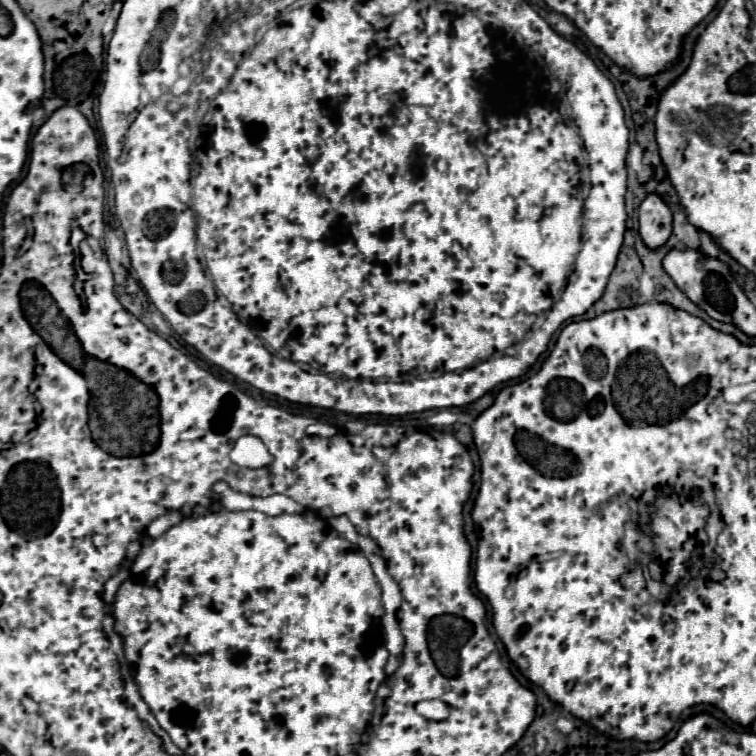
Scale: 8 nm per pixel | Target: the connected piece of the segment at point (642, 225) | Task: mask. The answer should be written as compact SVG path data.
M649 194L639 206L639 234L647 248L661 248L671 236L671 210L659 198Z

